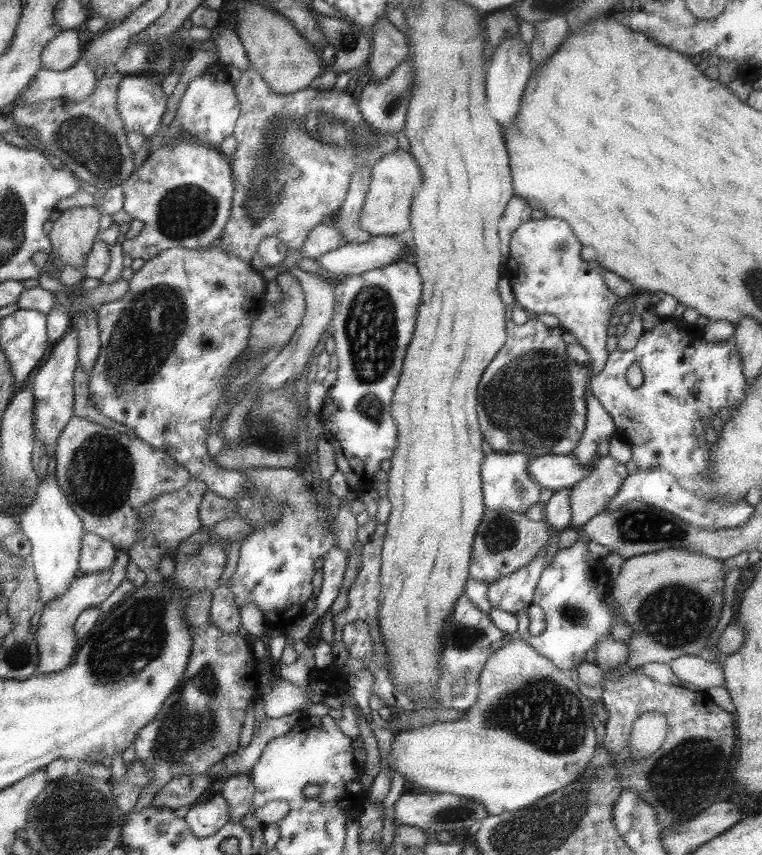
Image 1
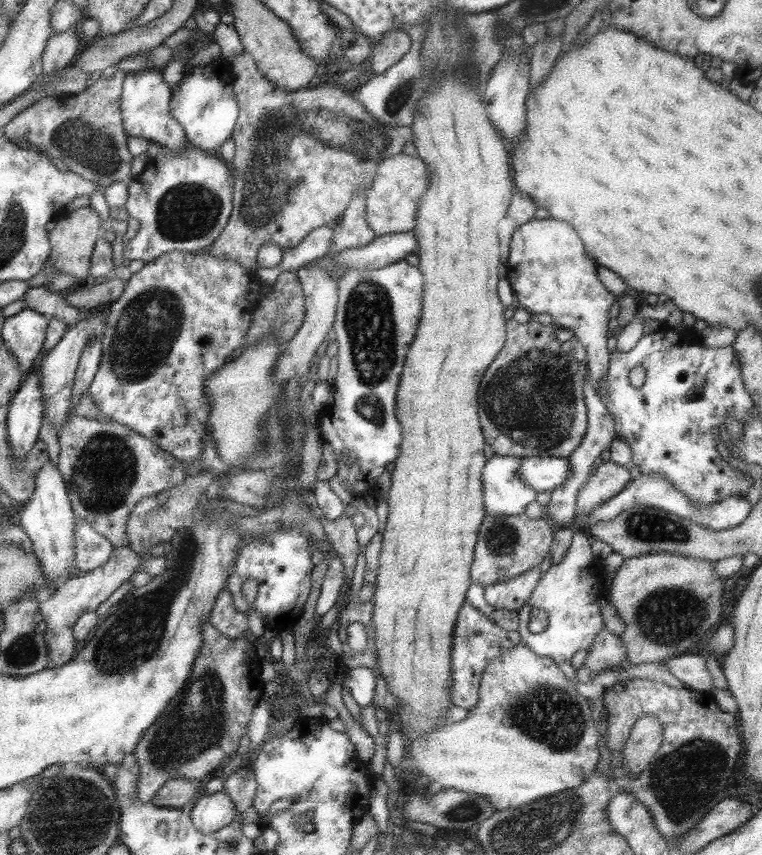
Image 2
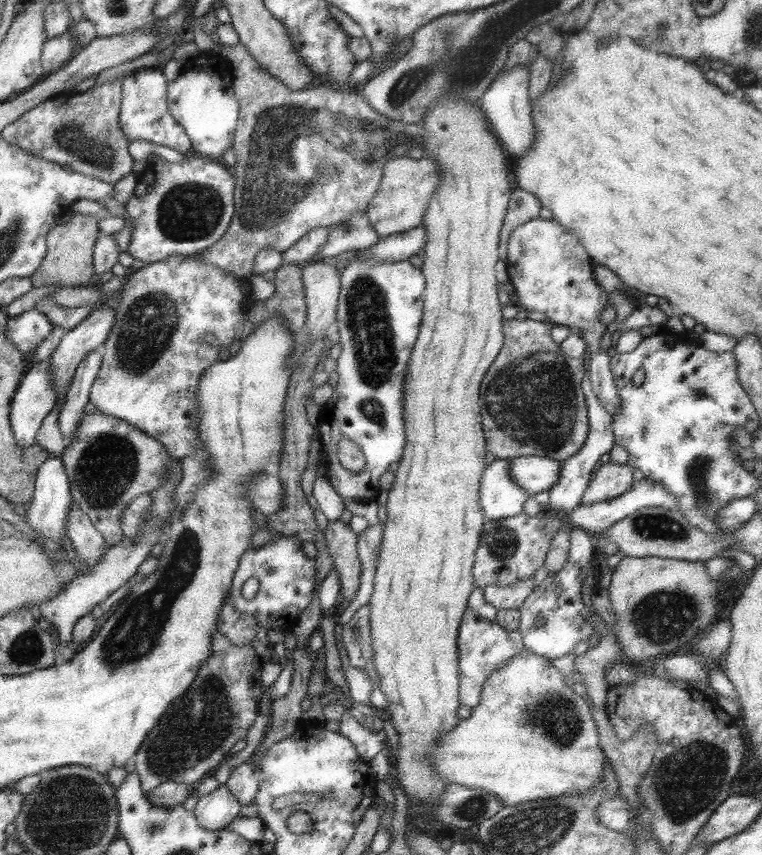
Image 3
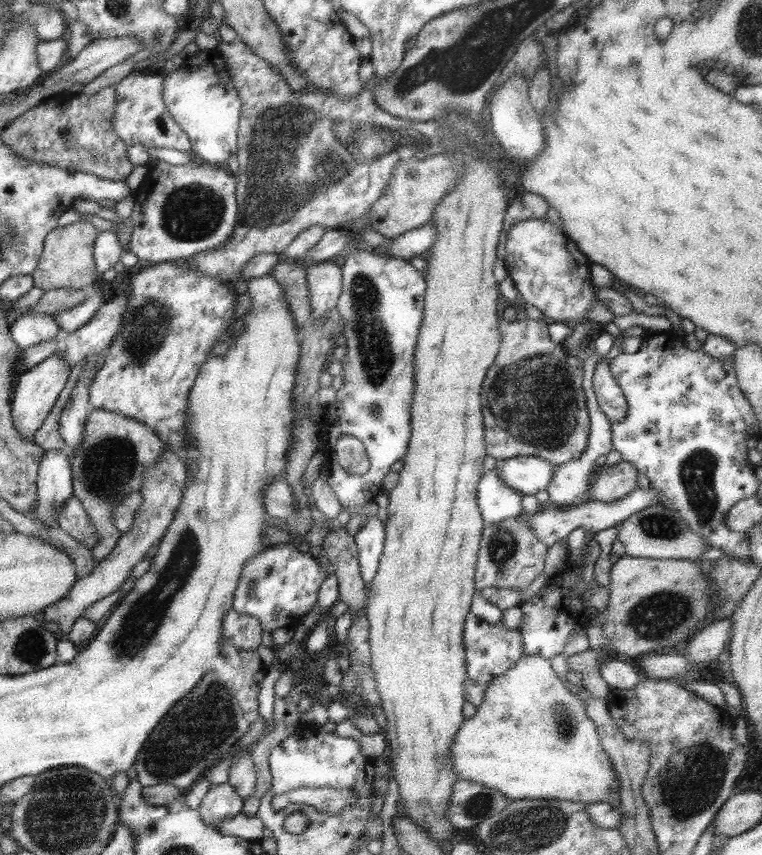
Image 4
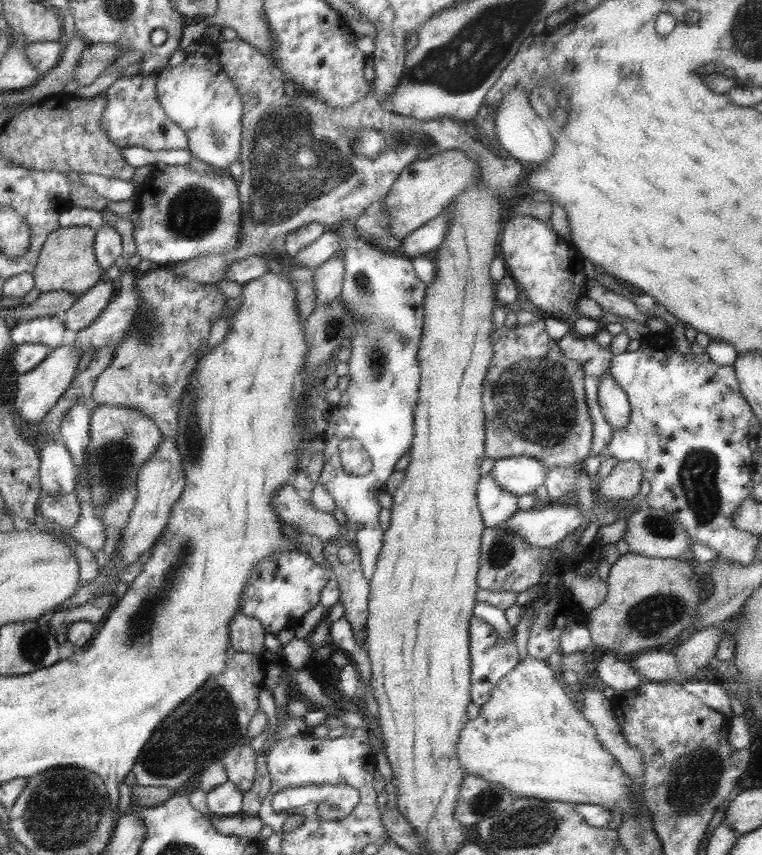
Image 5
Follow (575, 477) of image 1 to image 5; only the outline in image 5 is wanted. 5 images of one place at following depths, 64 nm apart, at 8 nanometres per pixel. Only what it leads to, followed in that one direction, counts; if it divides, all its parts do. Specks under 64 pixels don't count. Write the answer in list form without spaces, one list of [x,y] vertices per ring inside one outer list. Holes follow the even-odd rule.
[[[517,456],[507,460],[497,460],[489,474],[499,488],[513,494],[515,498],[523,494],[535,496],[535,488],[543,486],[545,466],[535,458]]]

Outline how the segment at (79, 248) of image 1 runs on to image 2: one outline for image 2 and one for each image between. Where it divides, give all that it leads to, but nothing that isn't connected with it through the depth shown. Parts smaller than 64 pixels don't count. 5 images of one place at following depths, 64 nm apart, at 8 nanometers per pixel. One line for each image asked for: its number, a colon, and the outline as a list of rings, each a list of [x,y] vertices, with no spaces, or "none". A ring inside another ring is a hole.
2: [[[79,208],[79,210],[73,210],[71,214],[59,216],[57,224],[49,232],[49,246],[51,246],[49,258],[43,264],[43,270],[35,278],[27,280],[29,288],[41,288],[43,284],[51,282],[59,274],[69,274],[75,280],[75,284],[79,280],[81,282],[89,282],[91,252],[93,252],[95,242],[99,240],[99,236],[101,236],[101,218],[99,218],[99,214],[95,210],[91,210],[91,208]]]

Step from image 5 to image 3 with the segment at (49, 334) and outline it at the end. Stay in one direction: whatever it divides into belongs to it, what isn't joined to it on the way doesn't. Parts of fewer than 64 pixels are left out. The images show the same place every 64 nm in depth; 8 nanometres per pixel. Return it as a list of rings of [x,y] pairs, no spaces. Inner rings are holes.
[[[27,310],[15,318],[9,318],[5,336],[11,344],[15,344],[15,350],[21,354],[23,360],[31,360],[31,352],[39,348],[39,344],[51,334],[53,324],[43,312]]]

